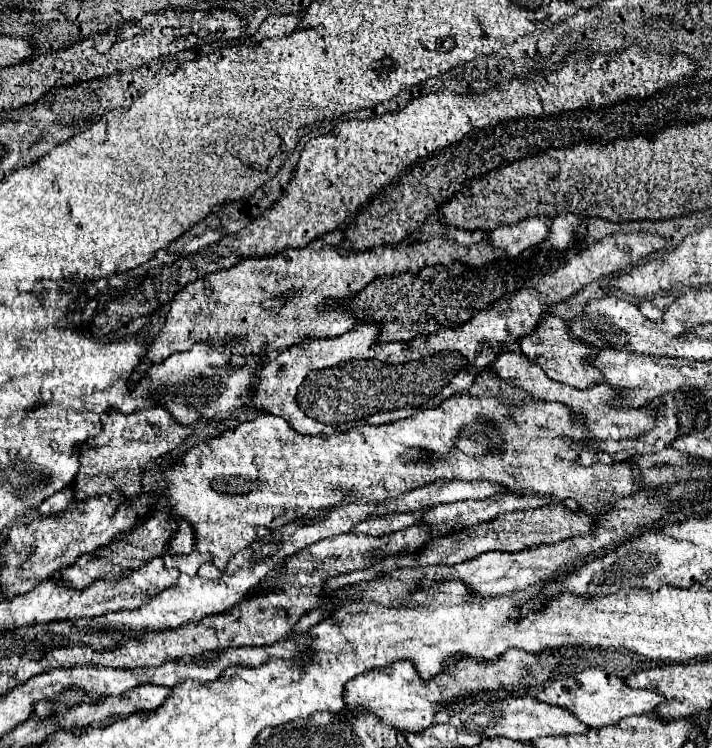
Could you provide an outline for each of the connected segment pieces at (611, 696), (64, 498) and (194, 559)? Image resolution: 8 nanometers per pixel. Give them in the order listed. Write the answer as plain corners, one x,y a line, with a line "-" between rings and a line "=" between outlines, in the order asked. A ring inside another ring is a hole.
590,668
576,676
554,680
542,692
538,692
536,698
546,700
548,704
556,704
556,706
564,706
564,708
572,710
580,722
584,722
592,728
608,726
626,716
656,712
666,702
662,694
658,694
654,690
646,690
646,688
638,688
638,690
630,688
622,678
616,678
614,674
604,672
600,668
=
64,488
62,492
56,492
56,494
50,496
48,500
44,500
44,502
36,508
36,512
38,512
40,516
50,516
50,514
56,514
56,512
64,510
70,502
72,502
70,488
=
195,550
190,554
164,554
162,557
166,568
178,568
182,574
190,574
190,576
194,576
196,568
200,568
205,562
212,562
210,554
201,554

